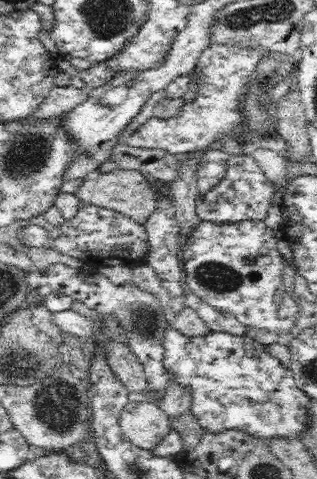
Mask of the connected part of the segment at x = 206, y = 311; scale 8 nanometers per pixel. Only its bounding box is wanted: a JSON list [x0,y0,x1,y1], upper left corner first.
[185,290,246,336]

